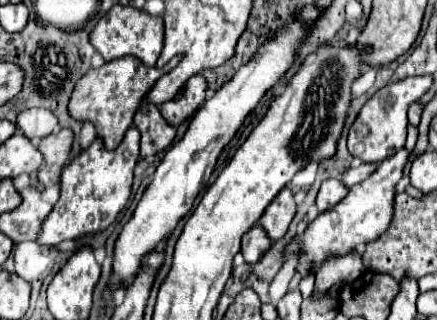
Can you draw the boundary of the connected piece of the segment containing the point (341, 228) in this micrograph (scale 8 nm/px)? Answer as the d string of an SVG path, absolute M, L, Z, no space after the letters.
M403 147L389 159L385 159L377 171L365 179L365 183L353 185L343 201L339 201L333 209L321 213L307 229L291 241L287 251L303 249L307 251L307 267L317 269L329 255L345 255L347 251L355 249L359 243L369 243L383 235L393 221L393 199L395 199L395 185L403 177L403 169L409 163L411 149Z

